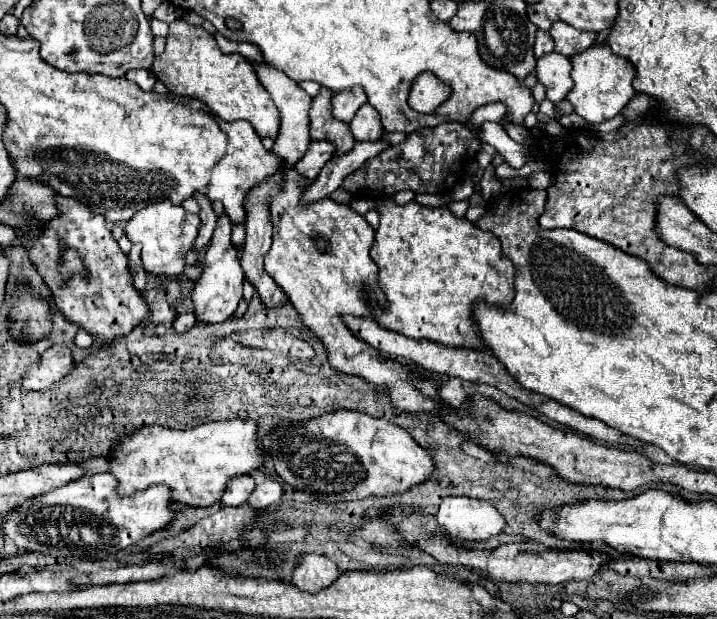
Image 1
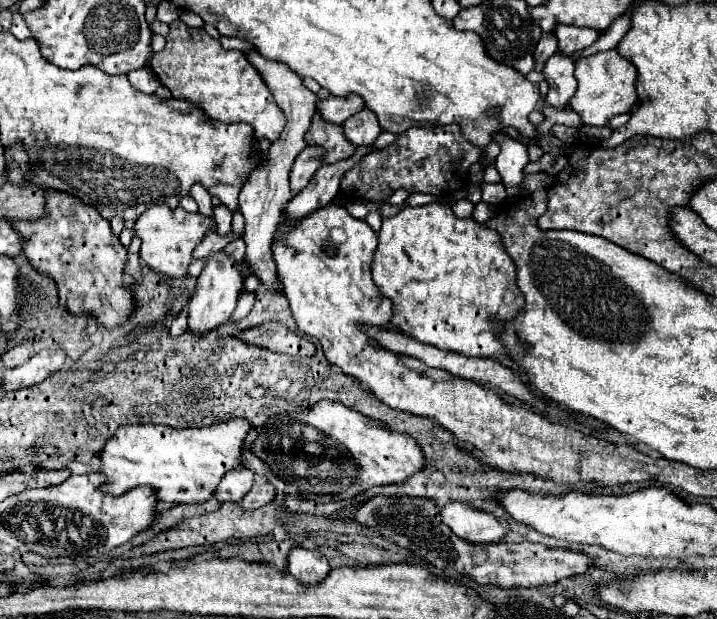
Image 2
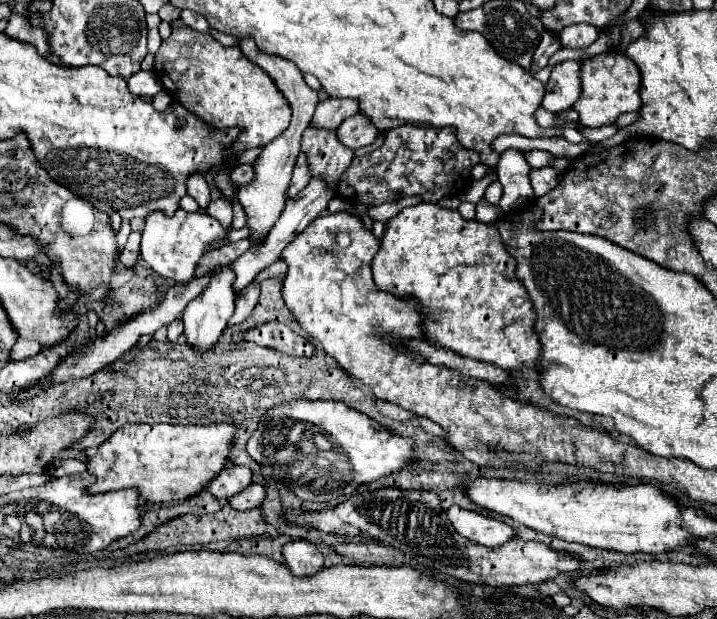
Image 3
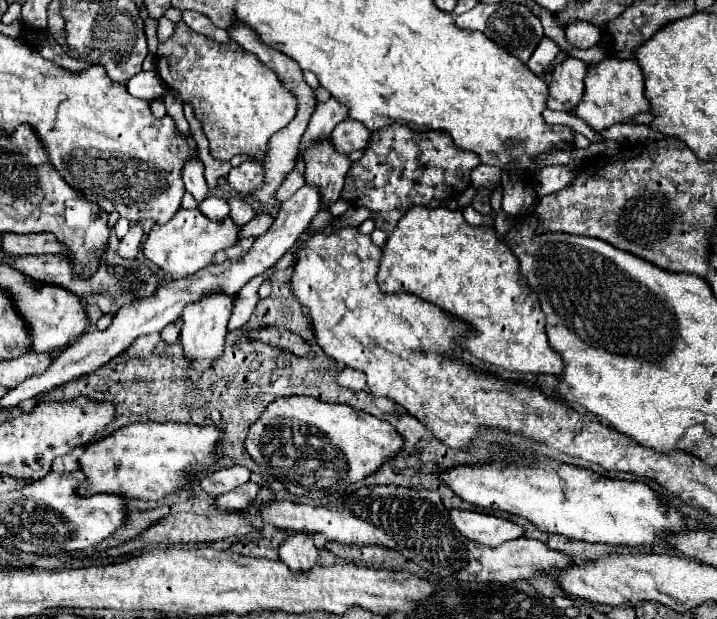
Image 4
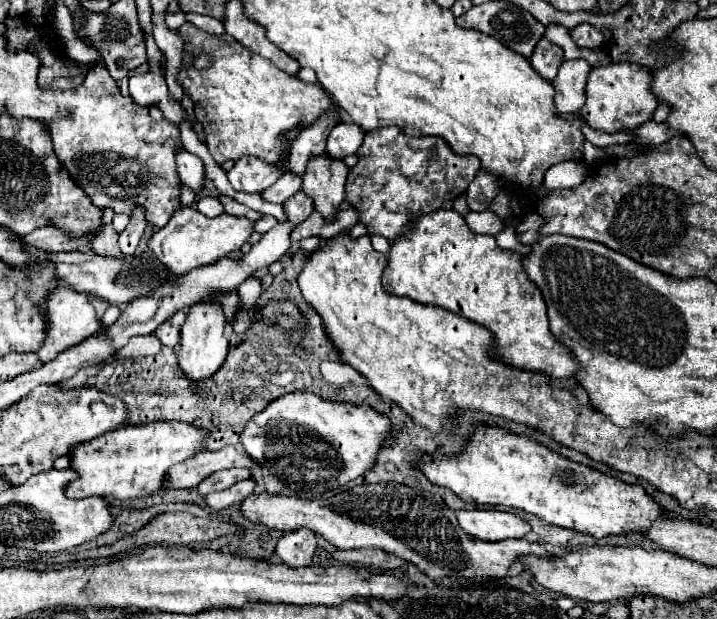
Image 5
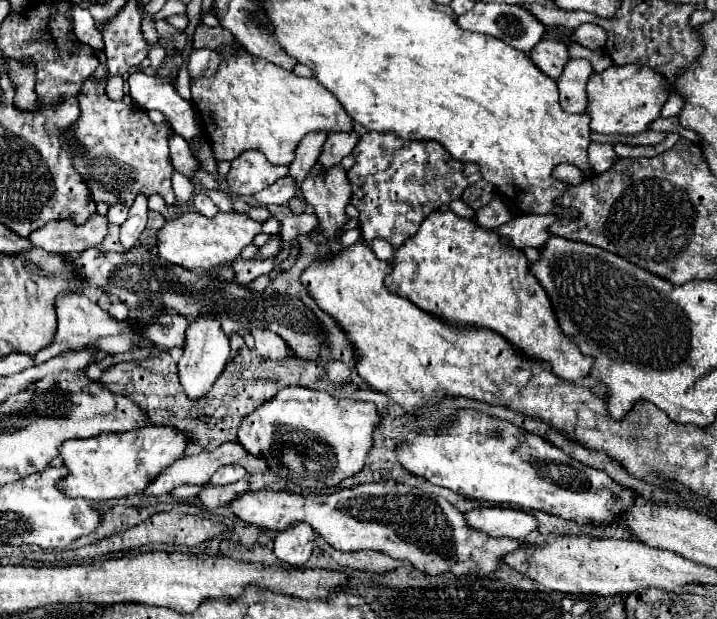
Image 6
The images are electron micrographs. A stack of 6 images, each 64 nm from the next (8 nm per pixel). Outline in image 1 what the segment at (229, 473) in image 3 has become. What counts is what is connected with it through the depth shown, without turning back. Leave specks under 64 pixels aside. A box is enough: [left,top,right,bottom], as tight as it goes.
[222,476,254,506]

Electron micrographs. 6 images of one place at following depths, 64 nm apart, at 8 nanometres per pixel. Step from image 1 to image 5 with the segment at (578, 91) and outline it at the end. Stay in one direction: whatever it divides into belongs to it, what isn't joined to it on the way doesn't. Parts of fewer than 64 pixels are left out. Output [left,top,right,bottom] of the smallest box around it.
[580,62,658,132]

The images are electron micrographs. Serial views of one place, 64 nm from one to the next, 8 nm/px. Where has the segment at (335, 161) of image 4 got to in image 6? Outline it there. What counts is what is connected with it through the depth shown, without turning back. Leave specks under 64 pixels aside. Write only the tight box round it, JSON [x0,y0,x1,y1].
[300,164,352,238]

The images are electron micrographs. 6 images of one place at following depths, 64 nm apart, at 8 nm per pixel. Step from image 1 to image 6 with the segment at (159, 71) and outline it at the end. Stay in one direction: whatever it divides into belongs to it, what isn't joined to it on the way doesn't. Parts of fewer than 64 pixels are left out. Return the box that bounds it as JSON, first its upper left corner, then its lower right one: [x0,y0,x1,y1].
[192,26,354,164]

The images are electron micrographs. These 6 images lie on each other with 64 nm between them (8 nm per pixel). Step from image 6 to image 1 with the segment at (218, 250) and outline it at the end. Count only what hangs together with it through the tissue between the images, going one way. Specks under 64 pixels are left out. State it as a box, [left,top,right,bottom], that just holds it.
[126,200,200,278]

